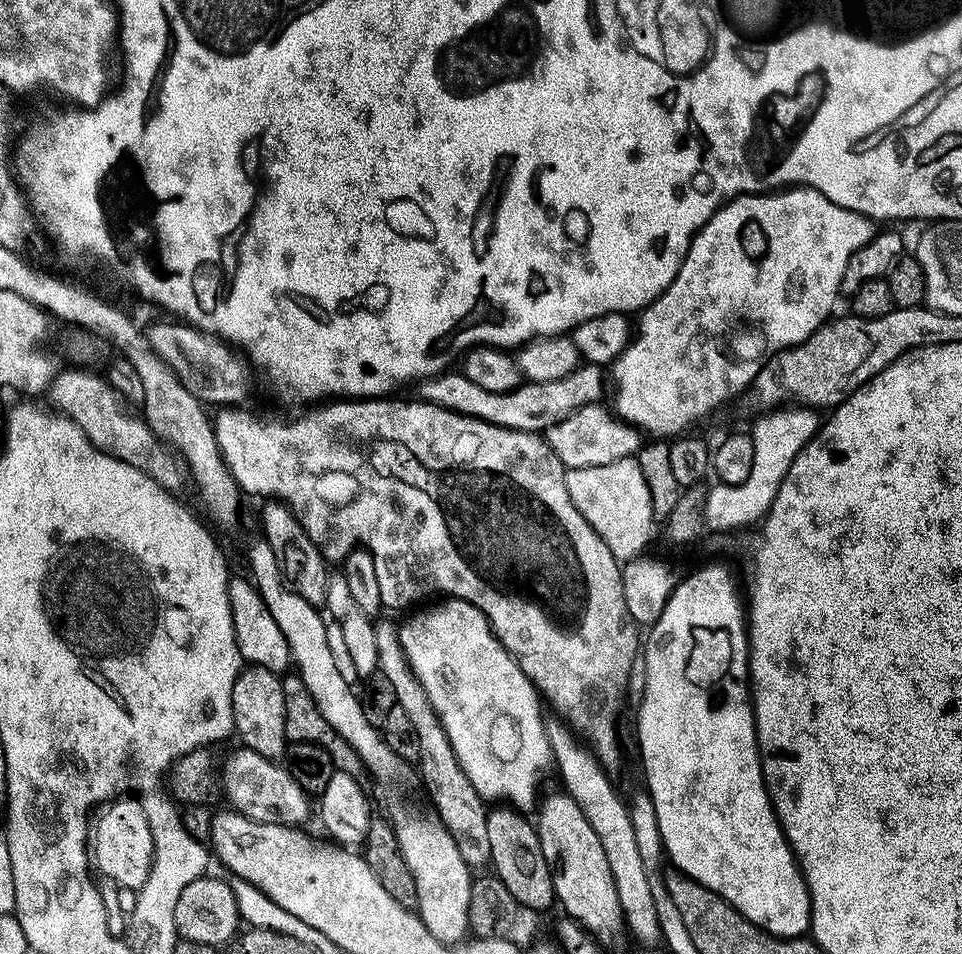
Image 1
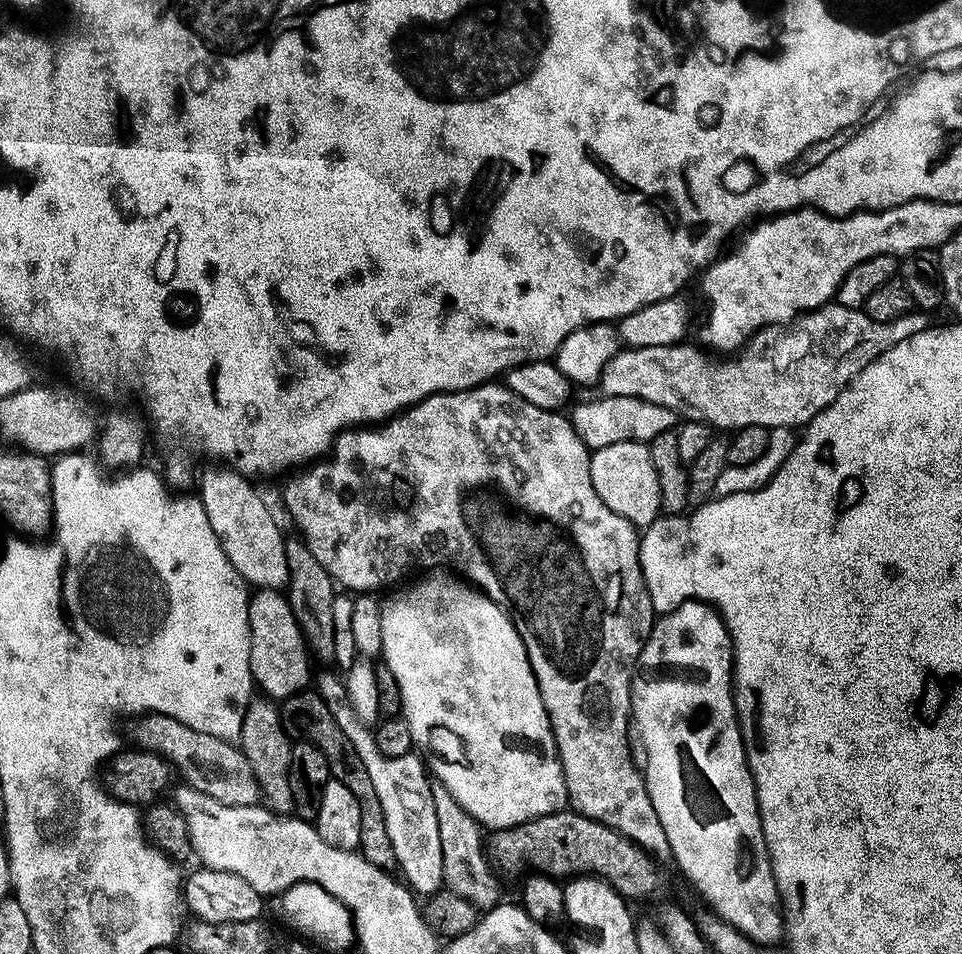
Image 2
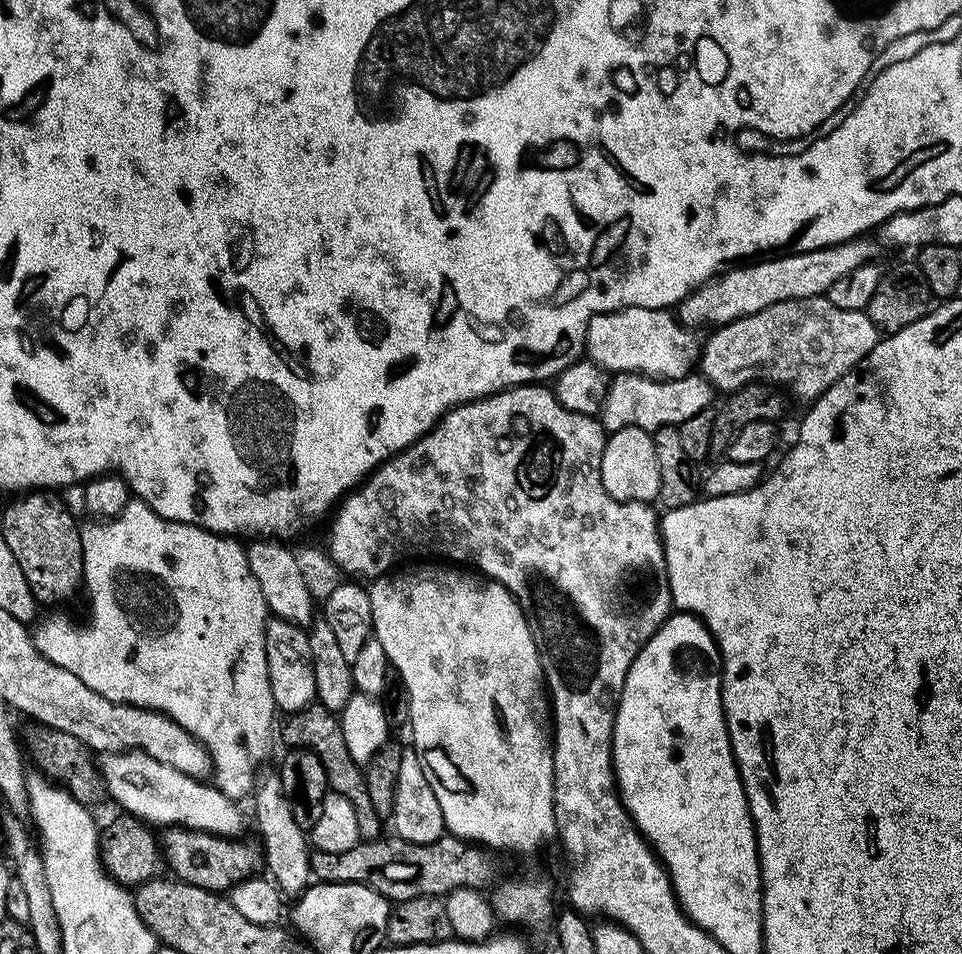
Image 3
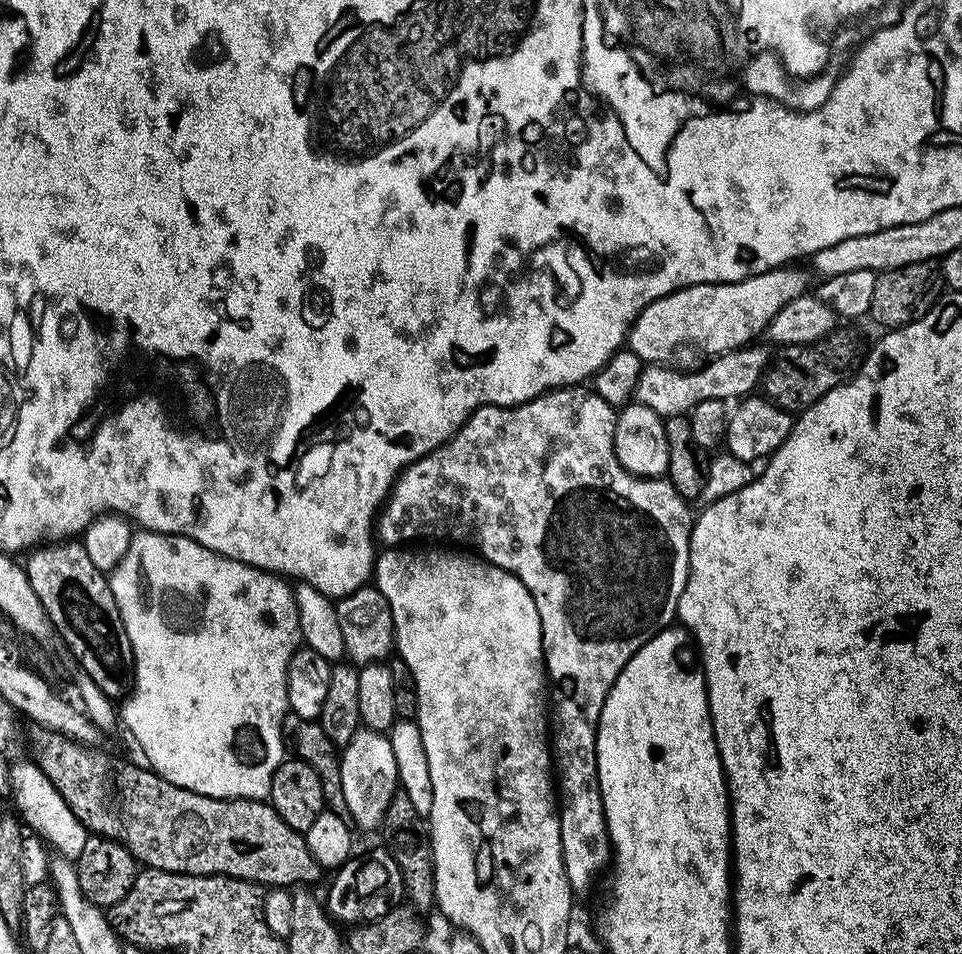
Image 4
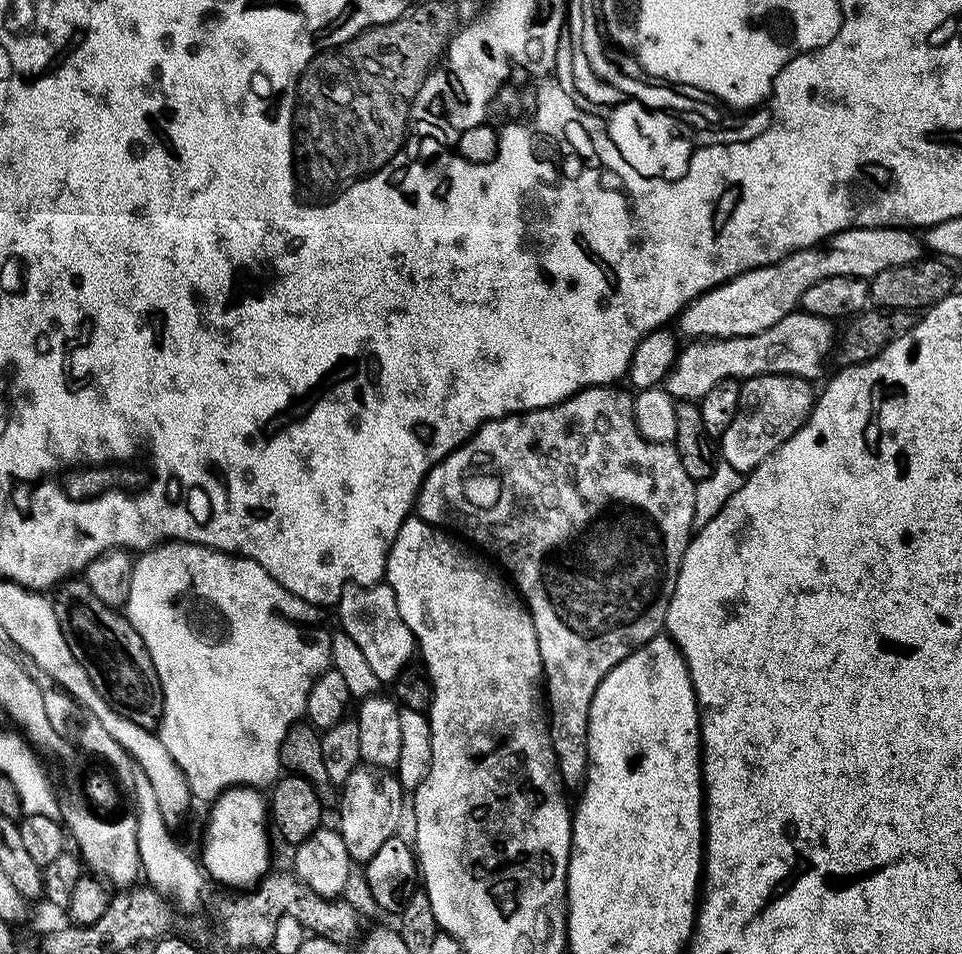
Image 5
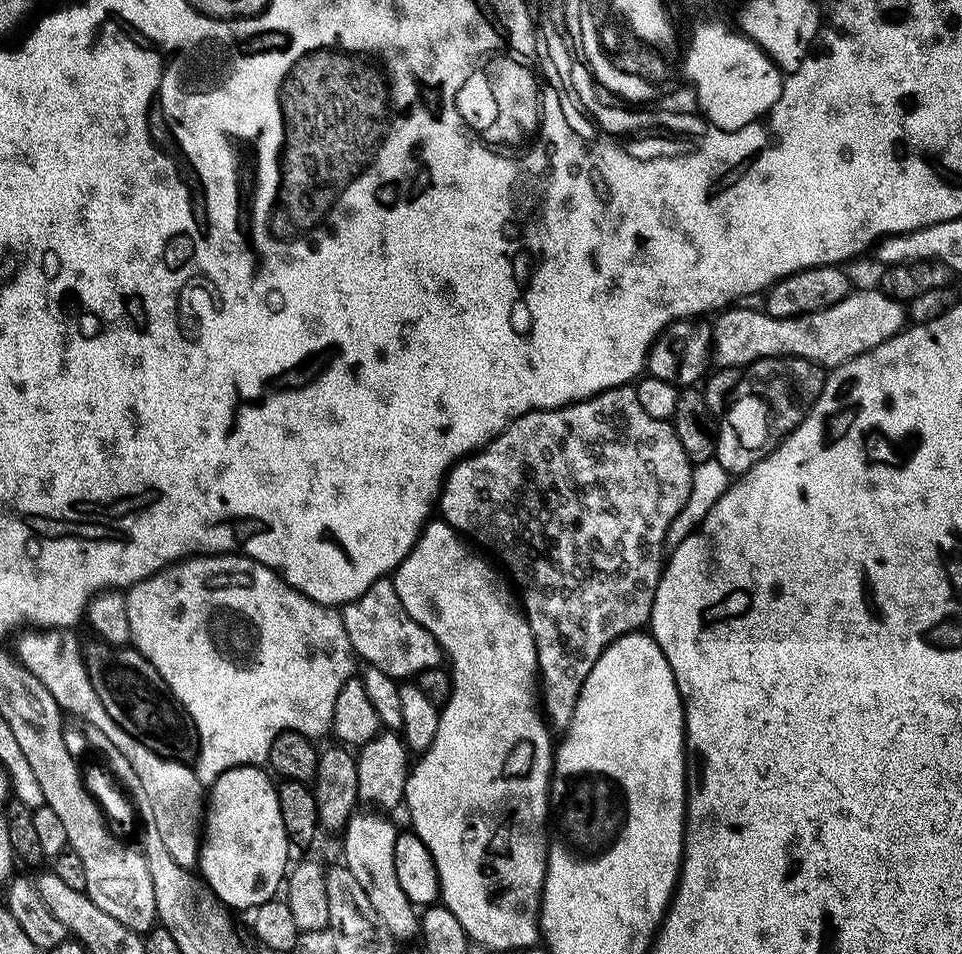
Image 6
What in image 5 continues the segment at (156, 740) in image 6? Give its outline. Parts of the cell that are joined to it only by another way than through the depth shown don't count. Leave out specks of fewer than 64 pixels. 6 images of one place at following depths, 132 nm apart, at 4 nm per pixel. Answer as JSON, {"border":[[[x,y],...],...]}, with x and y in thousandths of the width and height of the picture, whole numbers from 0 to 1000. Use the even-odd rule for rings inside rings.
{"border":[[[86,606],[65,609],[57,617],[54,634],[75,691],[94,706],[94,715],[98,715],[102,727],[106,727],[127,753],[135,753],[135,757],[143,757],[149,763],[161,764],[170,751],[170,724],[164,702],[160,702],[160,694],[152,681],[152,673],[148,673],[132,645],[110,635]]]}

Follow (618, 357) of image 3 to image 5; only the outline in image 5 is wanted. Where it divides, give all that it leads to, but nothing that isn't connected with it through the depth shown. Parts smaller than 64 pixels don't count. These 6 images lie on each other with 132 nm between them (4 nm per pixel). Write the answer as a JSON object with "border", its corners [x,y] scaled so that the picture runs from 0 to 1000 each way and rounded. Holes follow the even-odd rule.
{"border":[[[885,239],[861,248],[857,255],[845,260],[822,264],[804,277],[781,281],[779,285],[763,289],[745,302],[730,307],[707,328],[706,351],[746,356],[760,352],[783,352],[805,342],[805,338],[813,338],[817,329],[828,326],[834,308],[842,304],[846,296],[854,296],[854,291],[905,291],[922,281],[942,279],[957,271],[957,268],[958,252],[951,242],[943,239]]]}

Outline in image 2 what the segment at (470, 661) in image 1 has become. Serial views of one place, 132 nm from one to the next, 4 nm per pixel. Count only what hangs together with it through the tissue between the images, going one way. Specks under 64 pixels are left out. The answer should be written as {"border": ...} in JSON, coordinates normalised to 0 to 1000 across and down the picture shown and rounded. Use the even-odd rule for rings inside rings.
{"border":[[[449,597],[438,604],[441,604],[438,608],[432,608],[421,616],[413,615],[411,617],[413,621],[409,625],[398,626],[395,643],[397,644],[397,692],[410,706],[410,711],[414,711],[414,719],[418,727],[418,749],[420,756],[426,761],[429,781],[433,785],[446,784],[453,791],[444,794],[444,808],[471,833],[480,848],[486,850],[496,863],[507,870],[533,868],[534,865],[548,860],[583,850],[590,843],[590,829],[582,806],[582,794],[578,790],[578,775],[574,768],[570,745],[563,736],[563,727],[559,723],[557,708],[551,698],[549,682],[538,660],[532,655],[532,649],[498,616],[469,599]]]}

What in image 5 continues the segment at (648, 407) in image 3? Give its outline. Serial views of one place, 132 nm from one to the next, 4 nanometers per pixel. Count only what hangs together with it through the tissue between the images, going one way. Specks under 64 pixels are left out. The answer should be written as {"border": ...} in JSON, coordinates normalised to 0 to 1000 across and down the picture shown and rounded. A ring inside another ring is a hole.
{"border":[[[828,325],[783,352],[760,352],[754,356],[732,354],[716,361],[719,361],[716,365],[706,366],[703,381],[688,403],[691,411],[704,421],[726,421],[752,398],[777,400],[781,394],[833,394],[836,398],[848,398],[857,390],[857,376],[867,365],[867,340]]]}

